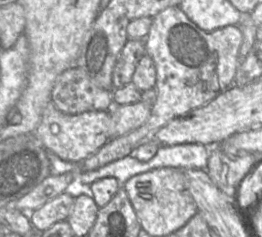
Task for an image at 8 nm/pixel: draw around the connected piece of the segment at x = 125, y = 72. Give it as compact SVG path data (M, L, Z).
M128 40L120 52L112 73L114 89L132 82L132 76L140 59L146 54L144 40Z

